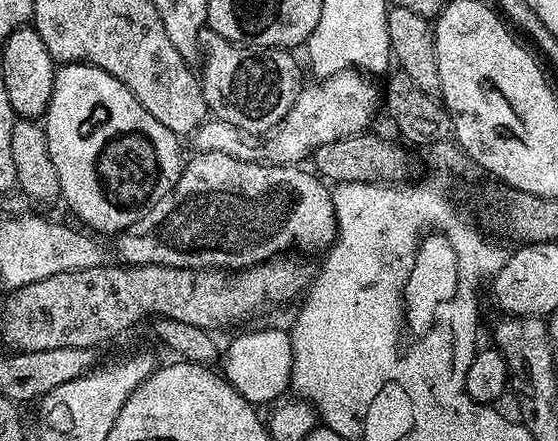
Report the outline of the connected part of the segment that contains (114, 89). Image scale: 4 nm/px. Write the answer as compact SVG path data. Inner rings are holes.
M68 62L57 67L54 75L52 100L44 115L44 129L48 140L48 152L52 152L52 164L56 164L56 176L60 176L61 201L70 205L71 212L83 222L83 224L81 223L83 227L91 226L91 228L86 228L91 231L99 230L99 232L94 231L99 235L117 236L122 231L129 230L135 222L143 217L142 213L149 206L150 209L157 207L159 202L170 197L174 191L176 180L180 180L182 175L184 157L182 158L182 146L178 143L181 142L179 135L173 134L168 128L164 128L164 124L160 124L160 120L156 120L156 116L152 116L152 112L148 112L148 108L144 108L144 104L140 104L140 100L136 100L133 92L124 84L120 84L120 80L116 80L116 76L112 76L95 66L89 66L86 62Z

